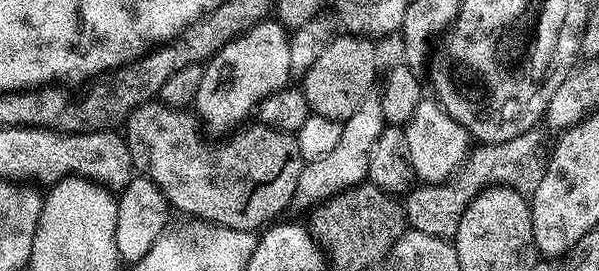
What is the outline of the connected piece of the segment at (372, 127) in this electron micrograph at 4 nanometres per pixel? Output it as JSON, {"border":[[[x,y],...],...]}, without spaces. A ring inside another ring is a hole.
{"border":[[[380,95],[366,96],[359,110],[355,110],[355,114],[351,114],[351,118],[342,123],[339,146],[335,146],[331,154],[323,154],[323,158],[308,161],[302,167],[297,183],[296,203],[316,206],[322,200],[330,200],[332,196],[337,196],[348,188],[362,183],[369,175],[369,160],[372,158],[373,147],[385,127]]]}

